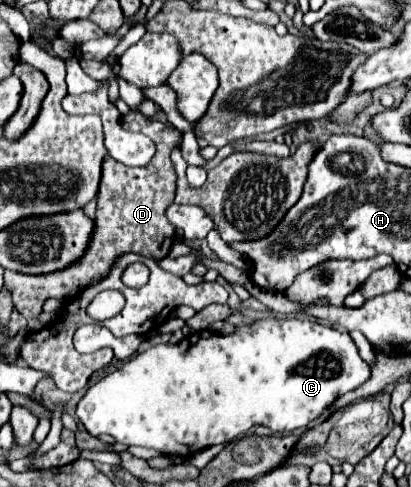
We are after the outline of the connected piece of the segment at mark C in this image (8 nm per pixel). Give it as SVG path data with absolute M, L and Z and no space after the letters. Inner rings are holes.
M265 318L265 320L257 320L257 322L251 322L251 324L237 326L235 332L231 332L231 334L217 334L215 330L201 330L201 332L193 332L191 336L183 338L175 346L157 344L157 346L147 348L145 352L141 352L141 354L133 356L131 360L127 360L115 372L101 378L95 386L91 386L87 390L87 394L81 398L81 402L77 404L77 418L83 422L85 430L91 436L109 434L117 442L123 442L127 446L145 446L145 448L159 450L165 456L179 456L181 454L181 456L191 458L191 454L203 450L211 444L225 444L225 442L241 438L251 426L267 426L273 432L281 432L281 434L299 430L299 428L307 426L309 422L317 420L337 396L343 396L345 392L361 386L367 378L369 378L369 364L365 360L361 360L361 356L357 352L357 346L355 346L355 342L351 340L351 336L347 332L339 332L339 330L329 328L329 326L323 326L323 324L317 324L317 322L311 322L311 320L301 320L301 318L281 318L281 320L279 318Z

